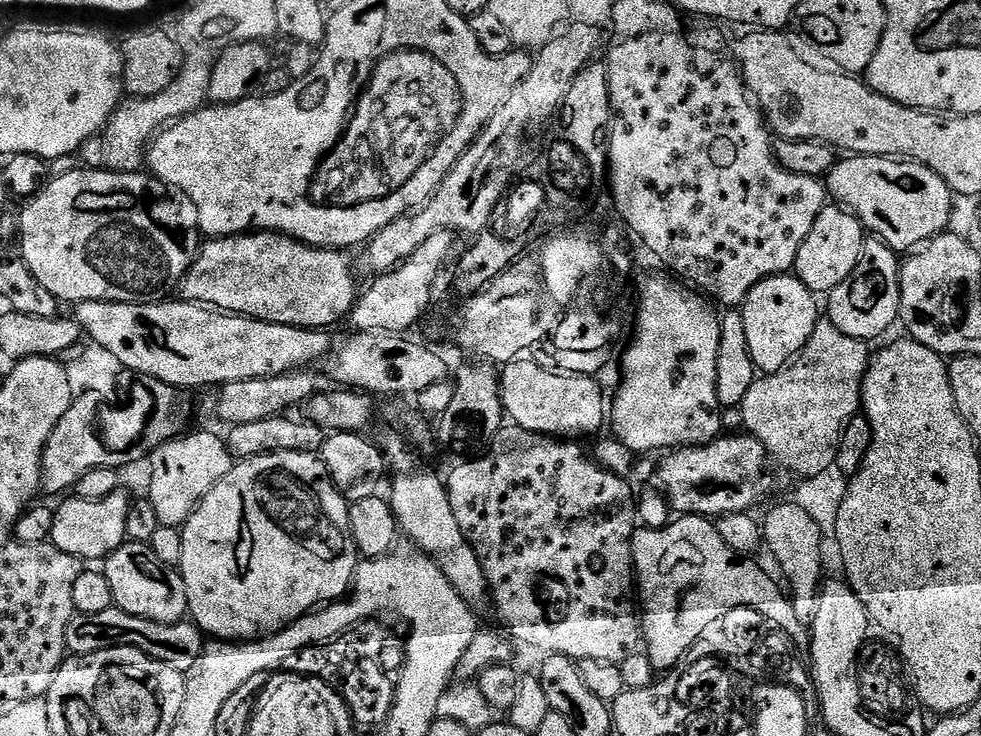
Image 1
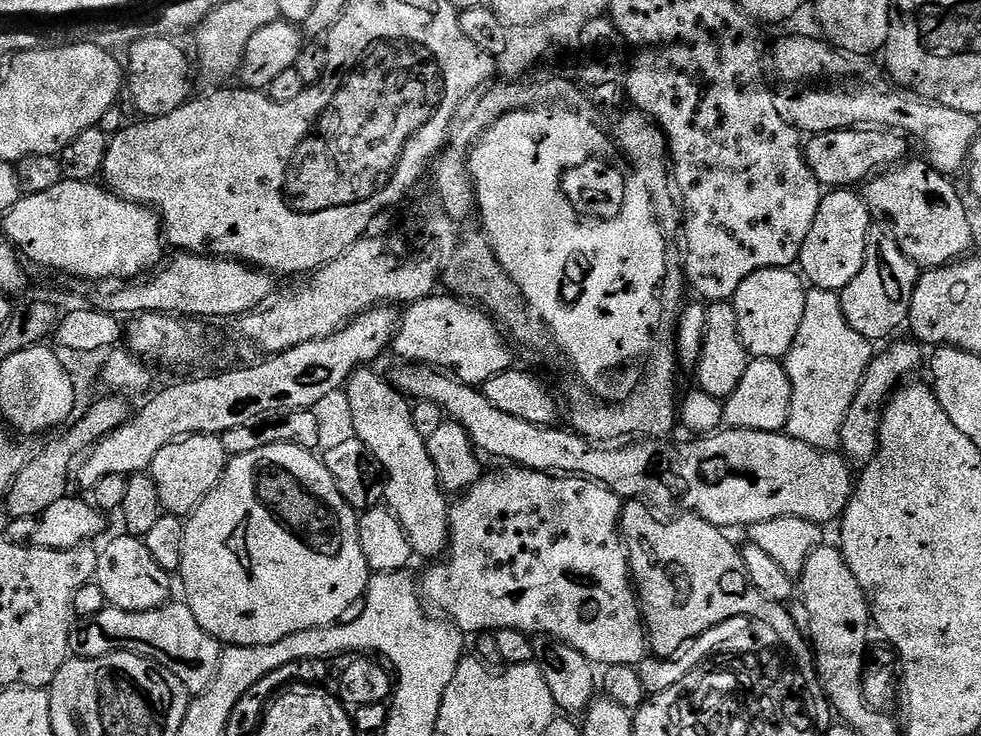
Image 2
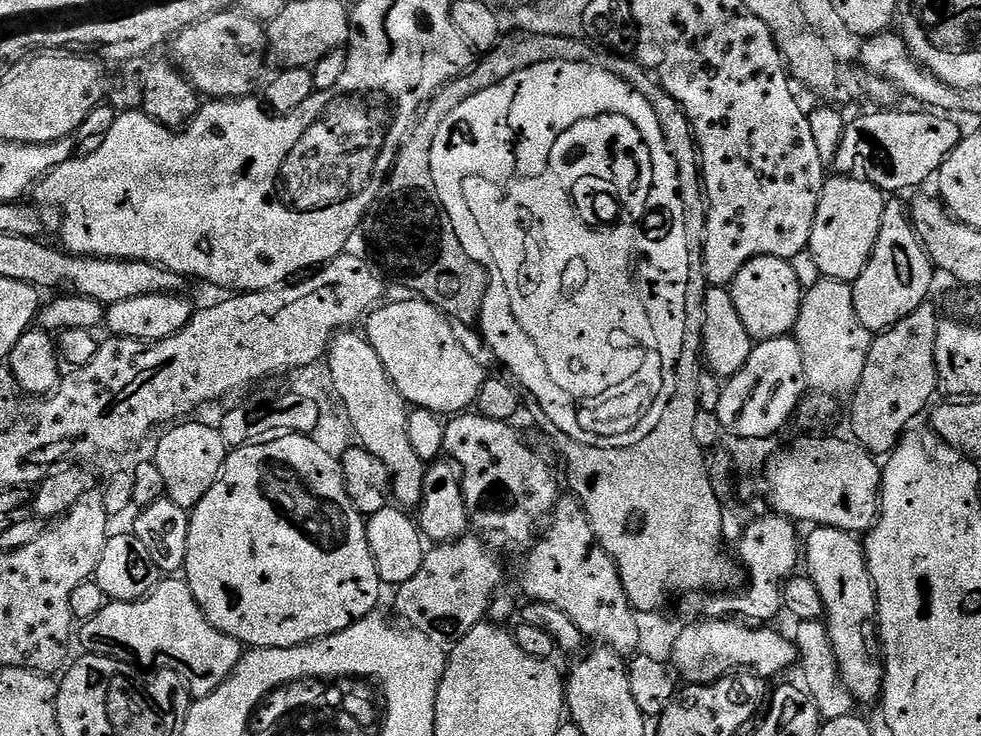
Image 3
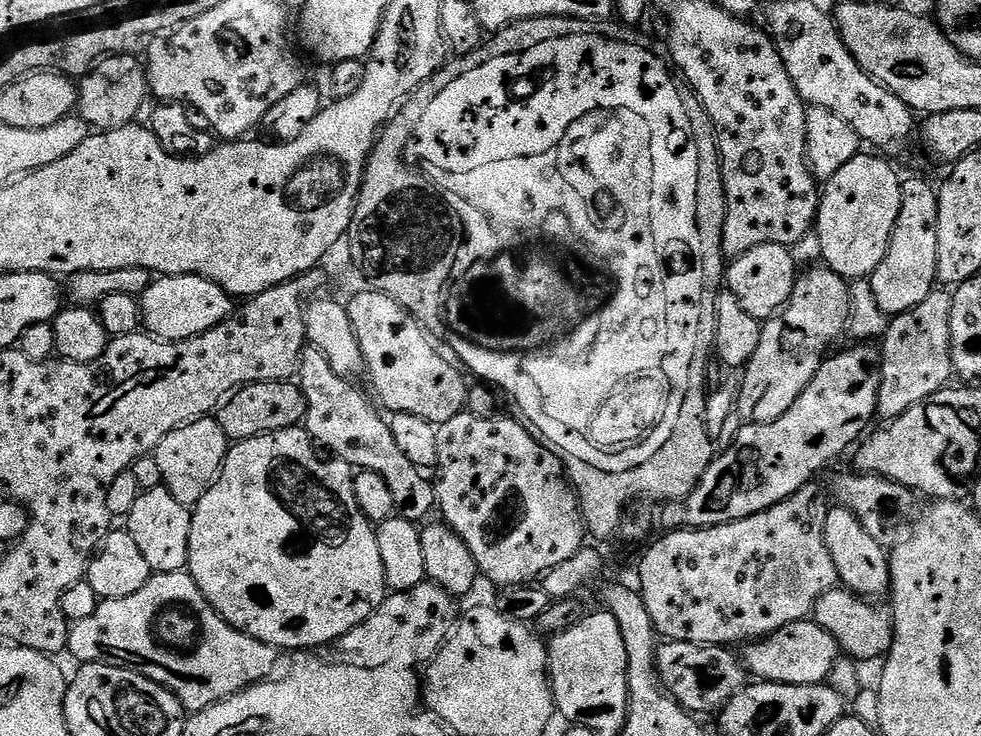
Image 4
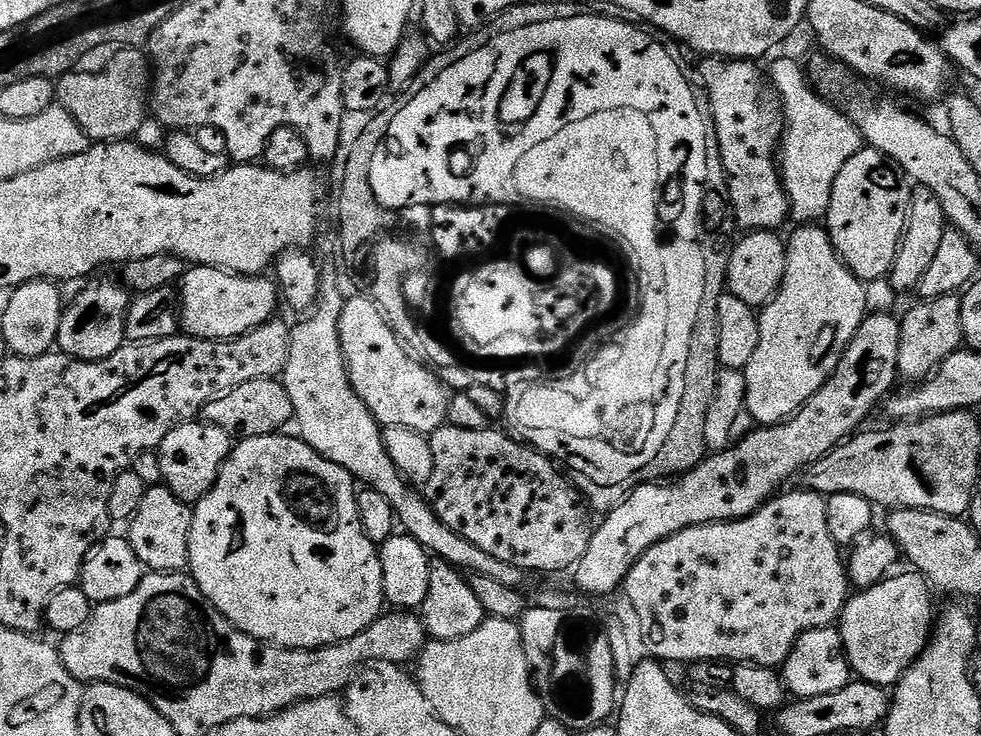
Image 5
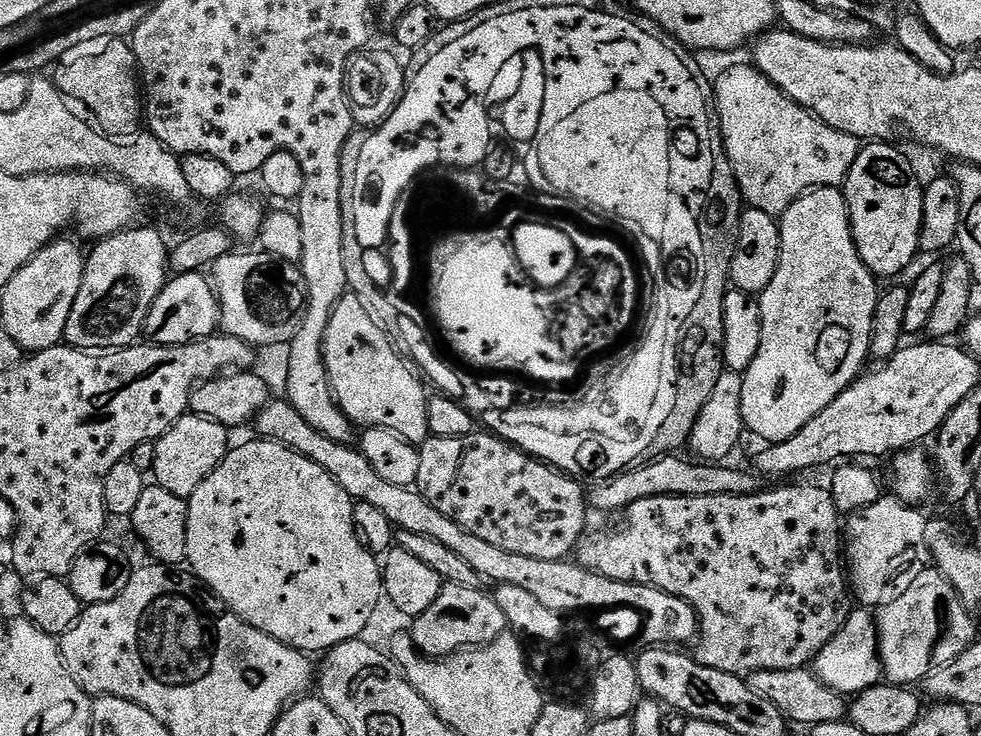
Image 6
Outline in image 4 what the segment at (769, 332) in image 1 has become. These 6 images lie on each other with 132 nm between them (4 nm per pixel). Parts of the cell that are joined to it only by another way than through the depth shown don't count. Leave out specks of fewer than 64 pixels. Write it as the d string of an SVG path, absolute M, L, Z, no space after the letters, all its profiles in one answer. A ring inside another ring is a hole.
M763 244L754 246L754 250L746 250L746 254L735 257L726 268L727 291L738 298L742 310L753 316L755 320L767 322L779 313L788 303L796 285L798 267L783 244Z

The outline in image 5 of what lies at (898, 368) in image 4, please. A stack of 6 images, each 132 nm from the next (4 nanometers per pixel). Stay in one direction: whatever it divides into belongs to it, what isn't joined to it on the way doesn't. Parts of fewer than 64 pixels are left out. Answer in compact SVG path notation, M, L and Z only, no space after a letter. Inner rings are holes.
M953 294L939 296L933 300L920 300L903 314L900 320L901 345L898 349L899 375L908 382L928 379L944 360L962 348L964 331L962 330L961 297Z

